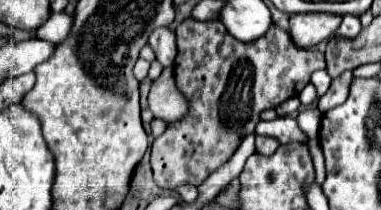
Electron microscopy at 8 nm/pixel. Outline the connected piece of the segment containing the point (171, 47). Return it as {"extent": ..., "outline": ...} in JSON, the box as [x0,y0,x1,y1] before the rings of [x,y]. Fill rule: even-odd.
{"extent":[150,27,176,67],"outline":[[[158,27],[150,35],[150,47],[156,51],[156,59],[164,67],[174,65],[174,57],[176,57],[176,33],[170,27]]]}

